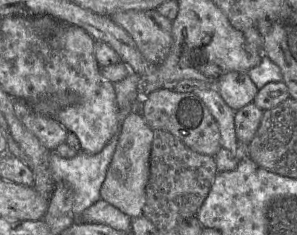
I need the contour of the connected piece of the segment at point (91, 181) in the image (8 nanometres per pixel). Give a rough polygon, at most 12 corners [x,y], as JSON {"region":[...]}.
{"region":[[116,136],[97,154],[50,152],[54,181],[74,190],[76,217],[101,199]]}

